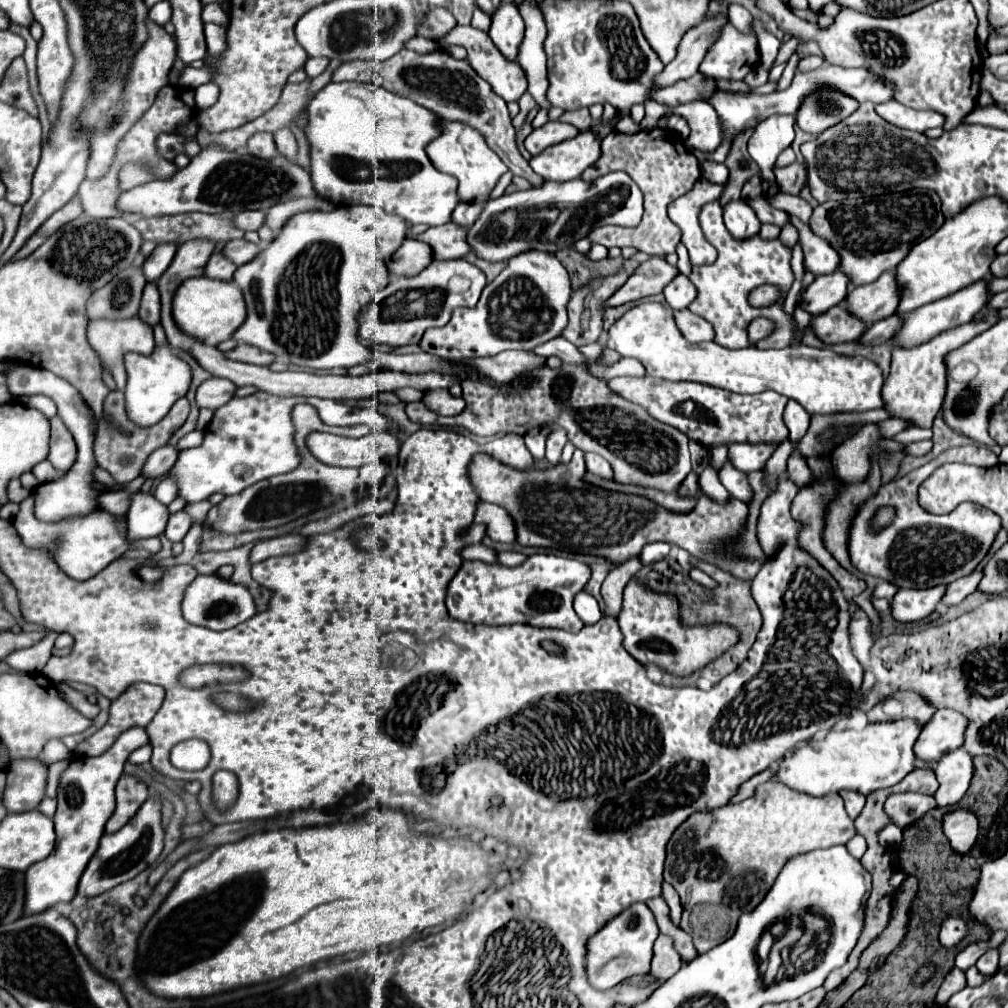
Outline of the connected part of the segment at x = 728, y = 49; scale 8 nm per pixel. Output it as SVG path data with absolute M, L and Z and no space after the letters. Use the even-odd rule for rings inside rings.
M727 24L719 40L711 46L709 54L701 62L699 70L709 78L743 78L741 70L751 70L757 64L757 38L753 34L741 34L733 24Z

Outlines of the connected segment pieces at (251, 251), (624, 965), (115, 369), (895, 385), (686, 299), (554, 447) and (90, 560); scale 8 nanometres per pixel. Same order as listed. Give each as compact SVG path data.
M233 240L233 242L227 242L227 246L223 248L225 256L231 258L237 266L243 266L245 262L251 262L261 250L263 250L263 246L251 244L247 240Z
M633 904L623 910L617 918L605 924L587 944L587 980L595 990L607 990L617 982L649 972L653 958L653 942L659 936L653 912L647 904Z
M139 316L125 318L125 322L109 322L109 320L89 322L87 338L93 350L97 350L103 366L107 366L113 372L117 390L123 390L127 380L123 356L127 352L151 354L151 350L155 348L153 328L145 326L145 322L141 322Z
M987 308L981 320L973 320L969 324L951 328L947 332L937 334L933 340L913 346L913 348L893 348L893 360L891 360L891 374L885 380L883 386L883 400L885 400L885 410L893 418L905 418L913 422L915 426L921 428L931 428L933 418L941 410L941 402L945 396L945 386L947 386L947 366L945 366L945 354L951 350L963 346L965 342L973 340L977 334L985 332L989 326L999 322L999 310Z
M677 274L677 278L673 278L673 282L669 282L669 284L665 286L663 294L665 294L667 304L669 304L673 310L683 310L683 308L687 308L687 306L695 300L697 290L695 290L695 286L689 282L687 276Z
M555 428L555 430L551 432L551 436L547 438L545 458L547 458L551 464L559 464L565 442L567 442L567 434L565 434L565 430L561 430L561 428Z
M33 498L21 502L19 514L13 518L13 526L17 528L23 544L29 548L45 548L51 552L55 564L61 572L65 572L73 580L89 580L95 574L99 574L105 566L109 566L113 560L121 558L129 548L145 548L151 554L157 554L161 550L159 538L143 538L135 542L127 542L127 524L125 520L115 520L109 512L97 510L89 516L81 518L69 518L65 522L47 524L33 516Z

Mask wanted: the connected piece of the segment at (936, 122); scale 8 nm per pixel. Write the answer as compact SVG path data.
M897 100L885 102L885 104L877 104L875 112L885 118L887 122L901 126L905 130L915 130L915 132L925 132L929 128L942 127L945 118L941 114L935 112L923 112L923 110L913 110L909 106L899 104Z

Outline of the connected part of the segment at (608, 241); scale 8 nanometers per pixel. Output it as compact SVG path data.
M653 128L651 132L641 130L637 134L609 132L603 138L601 150L603 150L601 158L593 166L589 166L583 172L581 178L591 182L593 178L599 178L599 176L615 172L615 170L627 172L645 196L645 214L643 214L641 224L635 226L635 228L601 226L601 228L597 228L589 234L589 240L595 242L595 244L603 244L607 248L635 246L641 252L649 254L649 256L667 256L667 254L675 252L681 232L669 220L667 206L675 198L687 194L693 188L693 184L699 180L699 160L697 160L697 156L691 154L685 148L683 140L677 138L677 134L673 134L673 130L669 130L669 128L665 128L665 130L663 128Z

